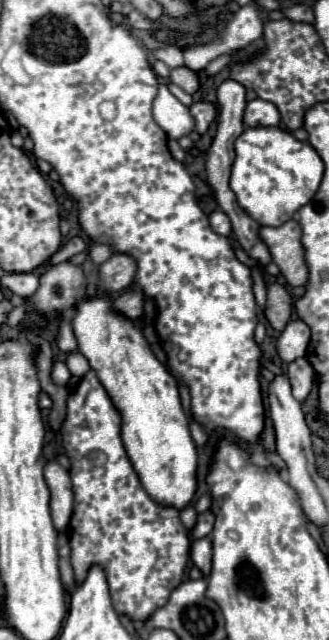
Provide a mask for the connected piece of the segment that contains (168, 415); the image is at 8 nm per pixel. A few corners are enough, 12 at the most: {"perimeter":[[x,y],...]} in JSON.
{"perimeter":[[107,297],[79,301],[79,353],[121,415],[155,503],[185,509],[197,451],[177,381]]}

